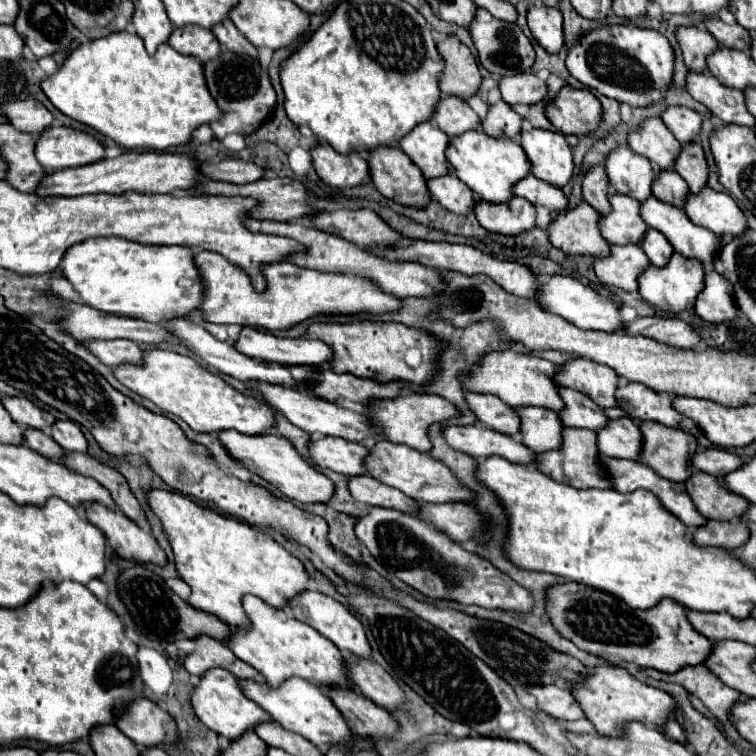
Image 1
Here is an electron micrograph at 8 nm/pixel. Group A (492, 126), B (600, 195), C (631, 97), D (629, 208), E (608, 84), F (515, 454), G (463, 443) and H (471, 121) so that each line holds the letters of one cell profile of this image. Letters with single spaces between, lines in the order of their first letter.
A
B
C E
D
F G
H

